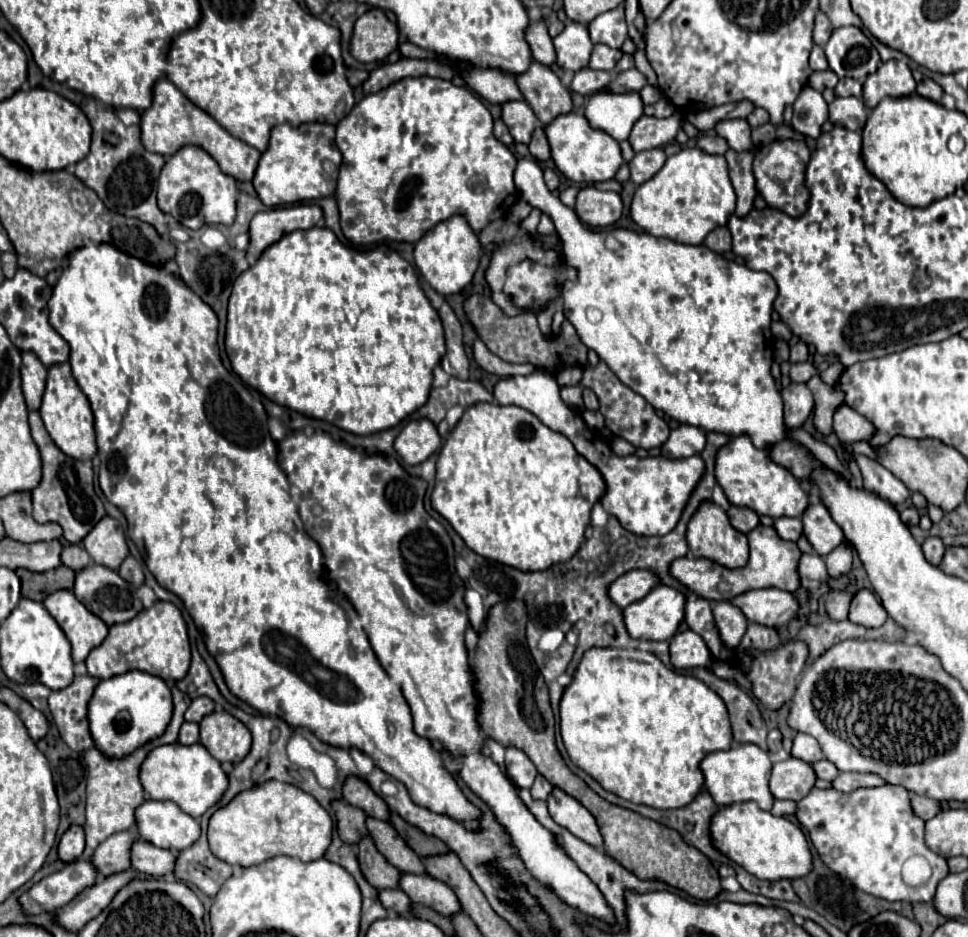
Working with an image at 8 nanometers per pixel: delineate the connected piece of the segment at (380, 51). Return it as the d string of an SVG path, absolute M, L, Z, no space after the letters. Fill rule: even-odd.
M370 8L356 22L350 38L350 54L360 62L384 60L398 46L398 30L380 8Z

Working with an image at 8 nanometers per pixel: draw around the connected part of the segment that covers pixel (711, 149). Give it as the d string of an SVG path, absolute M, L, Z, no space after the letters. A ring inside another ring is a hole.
M700 134L696 140L696 148L704 150L706 154L724 154L728 150L728 144L724 138L720 136L708 136L708 134Z

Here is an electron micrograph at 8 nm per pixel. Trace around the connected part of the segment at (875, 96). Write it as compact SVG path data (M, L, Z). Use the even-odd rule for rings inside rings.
M888 60L878 66L878 72L870 74L864 82L864 104L874 108L884 98L908 96L916 90L916 80L902 60Z

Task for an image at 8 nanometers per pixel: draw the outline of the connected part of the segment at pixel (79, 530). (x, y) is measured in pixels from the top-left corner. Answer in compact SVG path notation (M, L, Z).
M30 412L30 430L42 456L42 480L32 490L34 520L40 524L58 522L64 528L64 538L70 544L78 544L94 528L94 524L98 524L98 520L104 516L104 506L94 492L92 462L68 458L66 454L62 454L62 450L50 440L38 412Z

